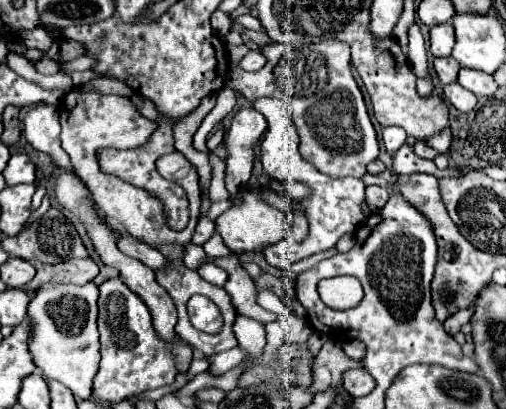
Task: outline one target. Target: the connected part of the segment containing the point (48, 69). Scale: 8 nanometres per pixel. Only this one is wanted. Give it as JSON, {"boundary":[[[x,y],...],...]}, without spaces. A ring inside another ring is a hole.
{"boundary":[[[43,56],[43,58],[35,64],[35,68],[37,68],[37,72],[41,72],[41,74],[57,74],[59,62],[57,62],[57,60],[51,60],[49,56]]]}

